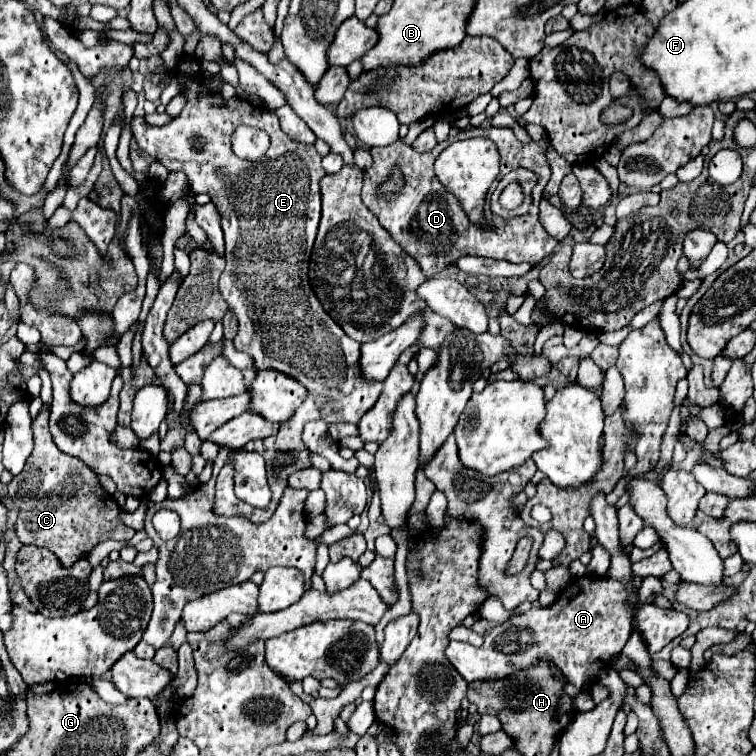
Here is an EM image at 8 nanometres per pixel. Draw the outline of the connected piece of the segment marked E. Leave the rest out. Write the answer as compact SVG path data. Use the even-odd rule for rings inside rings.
M183 59L179 63L177 69L168 70L164 67L162 71L154 68L152 73L153 85L161 82L167 86L174 78L182 77L183 91L187 97L187 107L179 113L179 117L175 121L171 121L171 125L165 127L155 127L155 125L147 125L143 118L133 118L131 120L131 131L133 137L139 145L141 151L145 151L147 147L147 155L155 157L159 163L163 163L169 171L183 171L191 183L191 191L193 193L207 193L213 201L213 205L217 207L217 211L223 217L223 233L225 233L225 271L219 279L219 291L223 295L223 299L229 303L229 307L233 309L233 313L239 319L239 333L233 339L235 349L249 353L255 361L257 369L277 369L283 371L287 375L291 375L293 379L301 381L301 385L307 387L309 395L305 399L305 403L297 409L295 417L291 417L289 421L281 423L279 433L265 437L265 439L257 439L257 441L249 441L243 451L255 451L259 455L265 457L267 463L267 471L269 471L269 485L271 485L271 503L265 509L254 508L251 505L239 500L234 493L233 476L235 469L233 463L223 465L217 477L215 487L215 505L213 511L217 515L245 515L249 517L253 523L261 523L267 521L275 507L279 505L283 487L288 484L288 477L297 471L297 467L293 463L283 465L283 467L275 467L273 461L279 455L289 455L295 461L295 449L297 447L305 447L301 441L301 431L305 421L311 419L321 419L327 423L337 423L337 421L349 421L349 423L357 423L375 403L377 397L381 395L383 383L371 383L365 381L361 377L361 367L359 367L359 359L361 359L361 343L353 341L321 307L319 299L315 297L311 285L309 285L309 255L313 249L313 241L317 235L317 225L319 225L319 217L321 217L321 193L319 193L319 181L325 175L325 169L321 167L321 155L315 151L313 145L303 145L297 141L291 141L279 127L279 119L273 117L273 113L269 113L263 107L255 107L249 101L231 97L231 99L223 99L219 93L201 93L199 91L199 79L201 79L201 69L199 63L193 59ZM239 125L251 125L257 129L263 129L269 133L271 137L271 147L265 155L265 161L275 159L275 163L253 163L253 161L245 161L241 157L237 157L231 149L231 135ZM215 171L221 171L221 177L215 175Z

